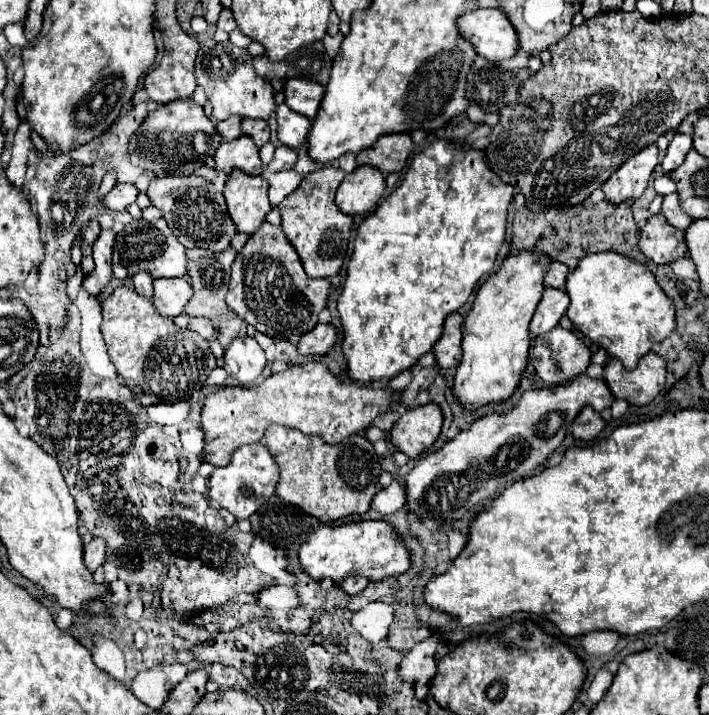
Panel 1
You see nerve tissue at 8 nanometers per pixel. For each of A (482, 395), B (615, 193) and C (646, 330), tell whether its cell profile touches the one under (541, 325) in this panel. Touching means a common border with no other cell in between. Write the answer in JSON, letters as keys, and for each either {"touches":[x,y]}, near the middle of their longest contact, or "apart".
{"A":{"touches":[536,309]},"B":"apart","C":{"touches":[569,300]}}

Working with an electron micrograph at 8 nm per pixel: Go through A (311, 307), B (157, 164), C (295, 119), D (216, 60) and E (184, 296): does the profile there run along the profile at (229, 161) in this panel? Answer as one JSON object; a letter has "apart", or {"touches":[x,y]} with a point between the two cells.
{"A":"apart","B":{"touches":[217,148]},"C":"apart","D":"apart","E":"apart"}

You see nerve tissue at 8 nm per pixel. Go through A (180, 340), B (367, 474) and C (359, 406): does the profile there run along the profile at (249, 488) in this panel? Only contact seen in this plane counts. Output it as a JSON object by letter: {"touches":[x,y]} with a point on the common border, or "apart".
{"A":"apart","B":{"touches":[275,461]},"C":{"touches":[236,450]}}

